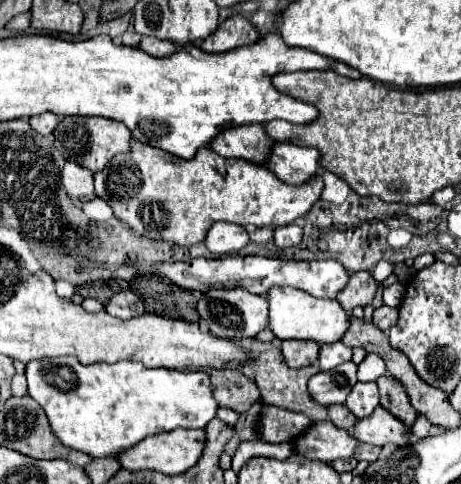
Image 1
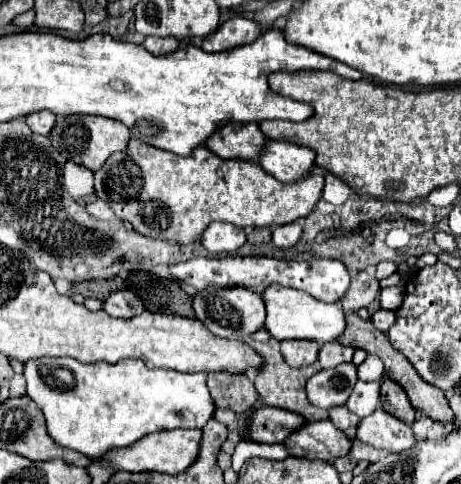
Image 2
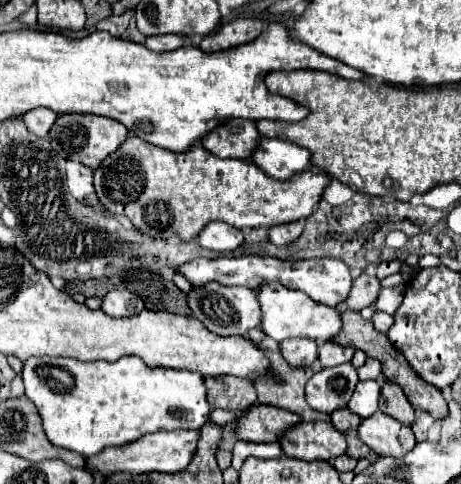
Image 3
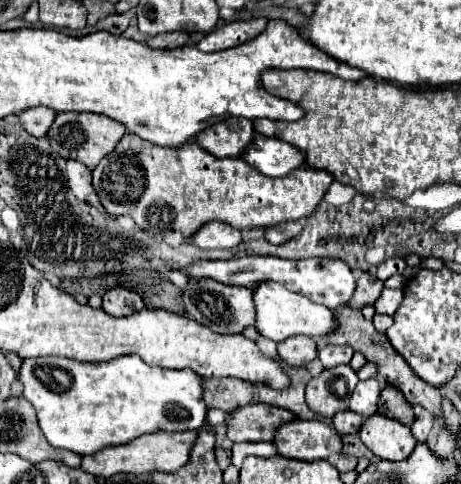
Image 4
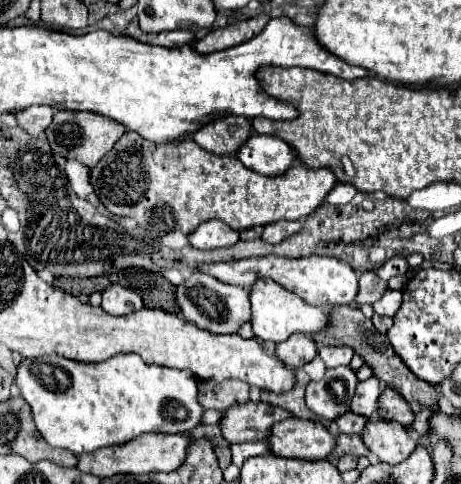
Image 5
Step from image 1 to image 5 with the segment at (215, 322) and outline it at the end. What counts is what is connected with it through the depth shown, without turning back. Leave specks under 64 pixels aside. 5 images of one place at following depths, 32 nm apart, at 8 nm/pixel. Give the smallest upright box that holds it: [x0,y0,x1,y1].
[178,272,252,334]

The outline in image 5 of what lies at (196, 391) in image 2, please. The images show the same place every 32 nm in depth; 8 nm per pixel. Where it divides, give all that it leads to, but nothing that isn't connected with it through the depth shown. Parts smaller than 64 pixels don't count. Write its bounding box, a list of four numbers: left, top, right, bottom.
[16,354,202,454]

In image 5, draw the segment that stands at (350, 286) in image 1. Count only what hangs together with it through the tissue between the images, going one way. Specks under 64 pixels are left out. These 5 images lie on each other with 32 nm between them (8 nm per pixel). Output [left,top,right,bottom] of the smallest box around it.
[354,272,386,304]

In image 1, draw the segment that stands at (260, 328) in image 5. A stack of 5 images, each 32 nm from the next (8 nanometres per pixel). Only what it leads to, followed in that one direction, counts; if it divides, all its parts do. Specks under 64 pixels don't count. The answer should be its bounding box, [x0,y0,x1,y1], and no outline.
[268,288,350,344]

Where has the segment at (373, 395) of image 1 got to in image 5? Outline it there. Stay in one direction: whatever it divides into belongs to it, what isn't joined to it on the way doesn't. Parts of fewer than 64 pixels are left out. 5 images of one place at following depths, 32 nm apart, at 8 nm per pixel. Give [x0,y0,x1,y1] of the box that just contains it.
[350,378,380,418]

